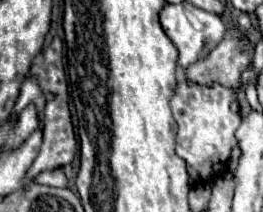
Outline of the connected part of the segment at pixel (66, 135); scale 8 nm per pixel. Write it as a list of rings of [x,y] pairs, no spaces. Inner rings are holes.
[[[55,95],[53,101],[45,107],[45,125],[43,125],[43,145],[33,161],[33,169],[29,169],[27,179],[35,179],[41,171],[55,169],[57,163],[61,167],[69,165],[75,155],[75,133],[71,125],[71,113],[65,95]]]

